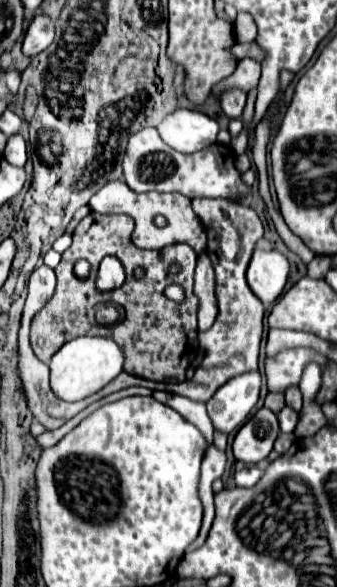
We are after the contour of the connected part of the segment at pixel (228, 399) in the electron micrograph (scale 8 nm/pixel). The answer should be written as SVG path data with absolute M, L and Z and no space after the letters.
M247 371L221 385L217 393L205 403L213 429L219 433L231 433L233 429L241 427L259 399L259 389L259 371Z

